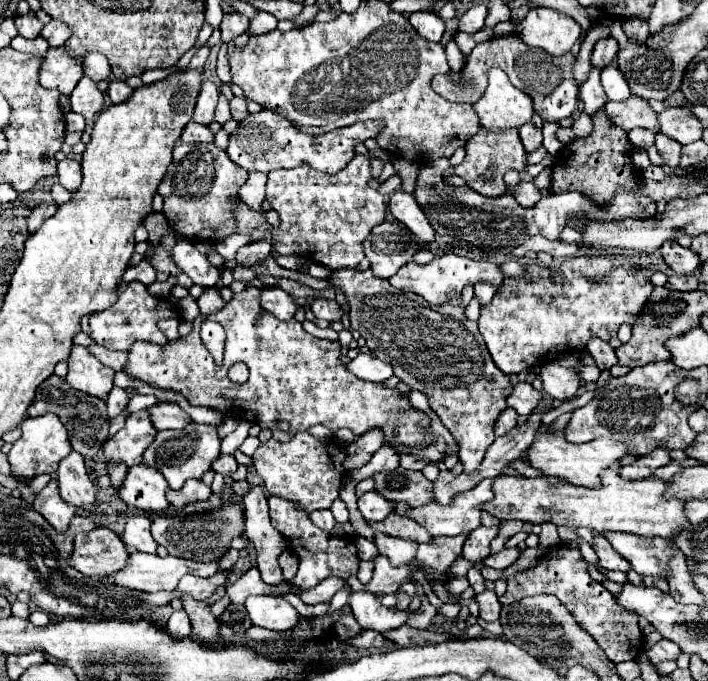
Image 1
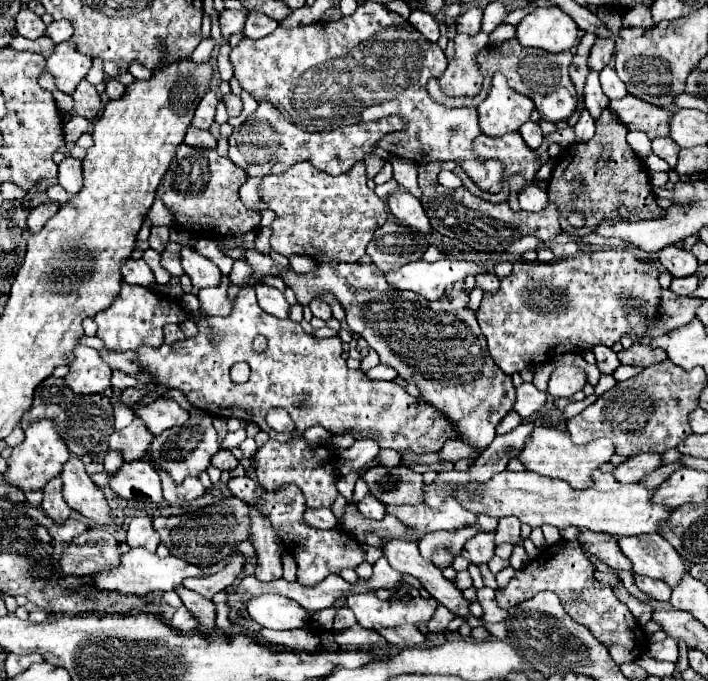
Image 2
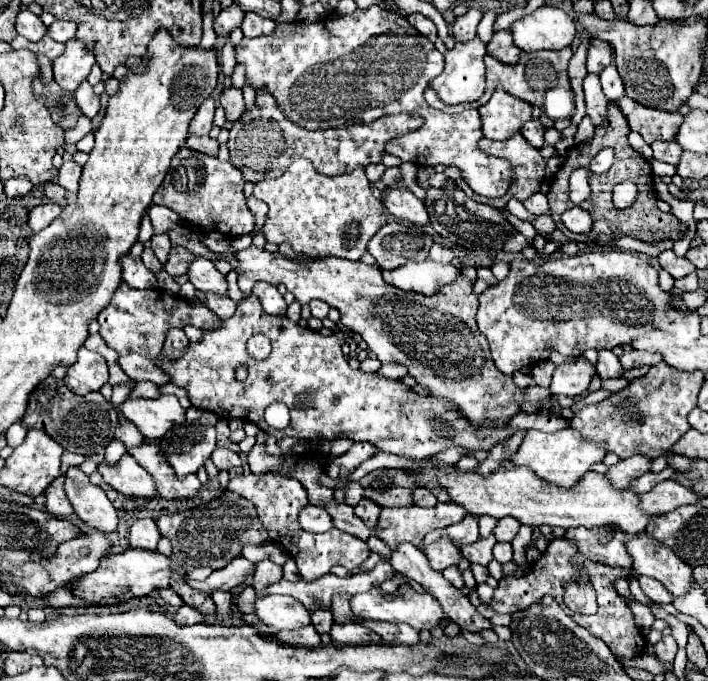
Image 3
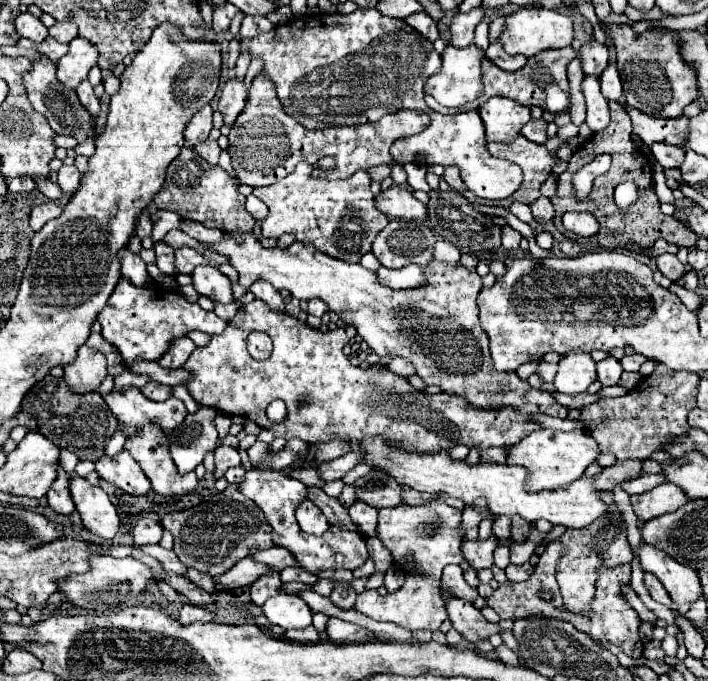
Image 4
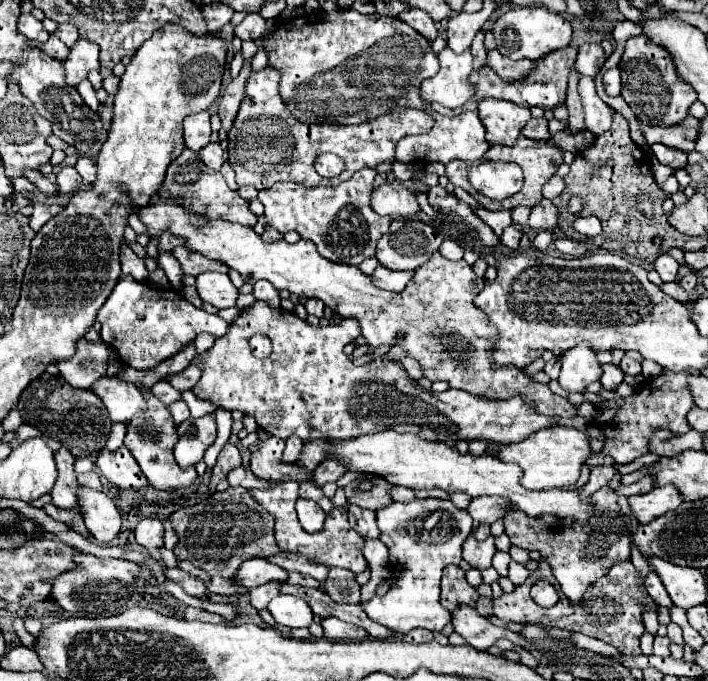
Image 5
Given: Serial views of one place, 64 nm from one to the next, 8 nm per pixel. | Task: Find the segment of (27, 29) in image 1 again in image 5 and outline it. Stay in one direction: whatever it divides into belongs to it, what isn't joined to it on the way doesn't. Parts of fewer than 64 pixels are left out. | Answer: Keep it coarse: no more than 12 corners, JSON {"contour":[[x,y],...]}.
{"contour":[[32,14],[18,18],[18,32],[42,44],[50,34]]}

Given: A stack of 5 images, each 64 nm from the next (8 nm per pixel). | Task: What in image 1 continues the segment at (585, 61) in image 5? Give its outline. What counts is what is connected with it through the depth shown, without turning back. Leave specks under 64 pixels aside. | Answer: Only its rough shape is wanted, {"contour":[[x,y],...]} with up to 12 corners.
{"contour":[[614,38],[598,40],[592,66],[612,64],[618,52]]}

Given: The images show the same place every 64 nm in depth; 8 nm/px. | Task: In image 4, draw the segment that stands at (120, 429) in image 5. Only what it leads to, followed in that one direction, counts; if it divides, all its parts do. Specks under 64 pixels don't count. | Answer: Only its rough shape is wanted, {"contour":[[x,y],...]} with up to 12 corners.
{"contour":[[118,432],[106,446],[108,456],[120,454],[124,450],[124,434]]}

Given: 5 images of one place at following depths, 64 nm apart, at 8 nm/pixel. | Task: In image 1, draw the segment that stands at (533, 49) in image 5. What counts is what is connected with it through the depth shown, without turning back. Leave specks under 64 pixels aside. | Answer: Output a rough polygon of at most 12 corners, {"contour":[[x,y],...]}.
{"contour":[[532,8],[520,38],[552,56],[574,46],[582,28],[574,18]]}

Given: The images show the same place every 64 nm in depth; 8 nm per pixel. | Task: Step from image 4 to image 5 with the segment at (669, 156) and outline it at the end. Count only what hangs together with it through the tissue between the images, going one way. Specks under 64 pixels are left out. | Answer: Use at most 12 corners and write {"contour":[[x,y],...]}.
{"contour":[[652,144],[660,164],[684,168],[686,154],[664,144]]}

